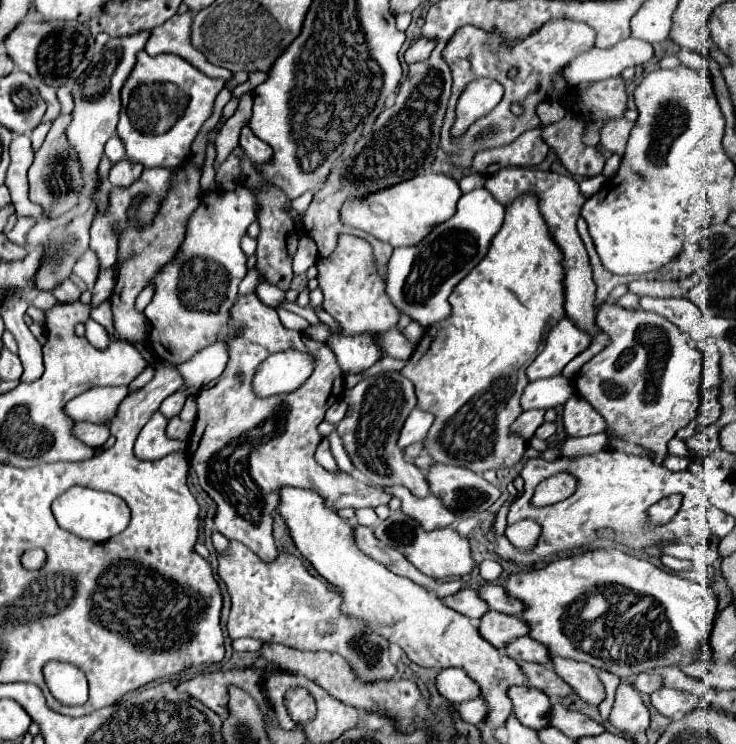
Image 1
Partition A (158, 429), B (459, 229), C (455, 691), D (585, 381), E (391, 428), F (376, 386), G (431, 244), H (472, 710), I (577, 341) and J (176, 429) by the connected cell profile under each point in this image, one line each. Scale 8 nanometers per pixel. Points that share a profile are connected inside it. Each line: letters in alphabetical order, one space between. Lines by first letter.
A
B G
C
D
E F
H
I
J

